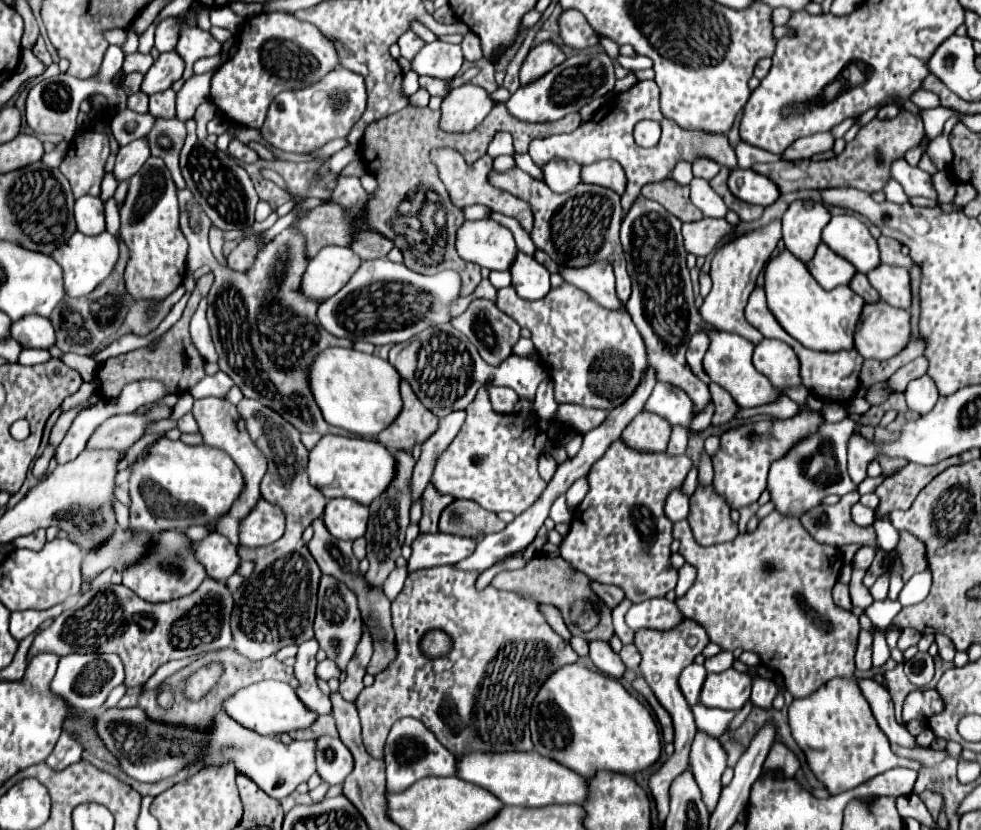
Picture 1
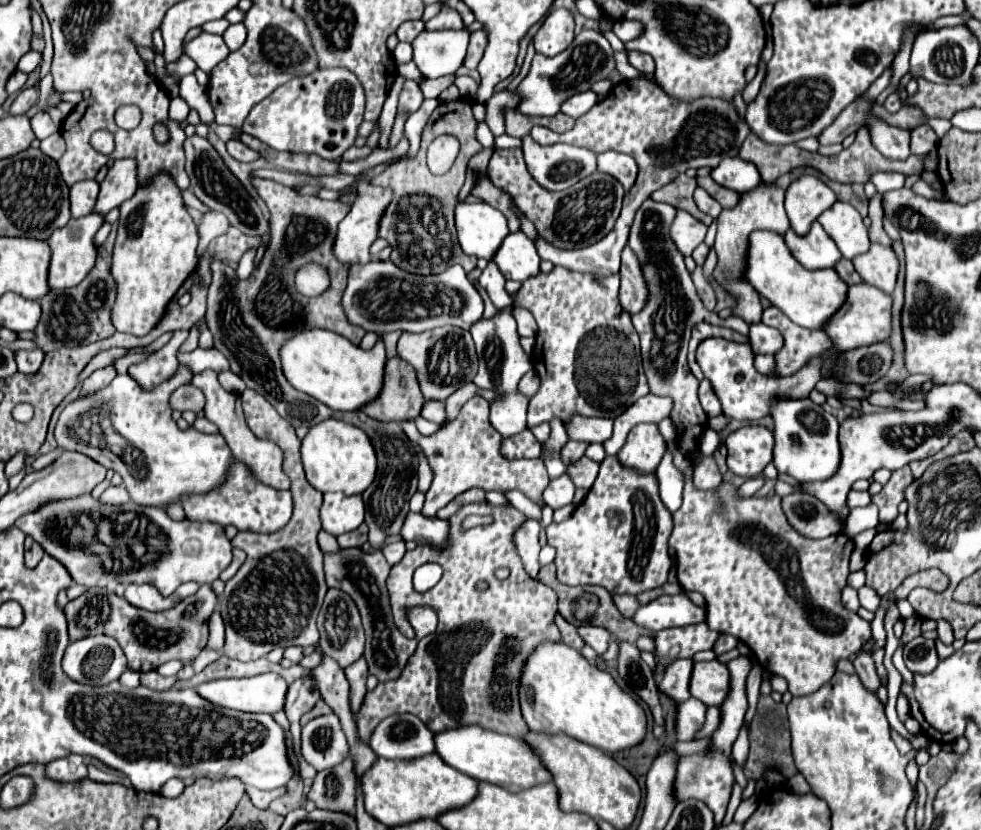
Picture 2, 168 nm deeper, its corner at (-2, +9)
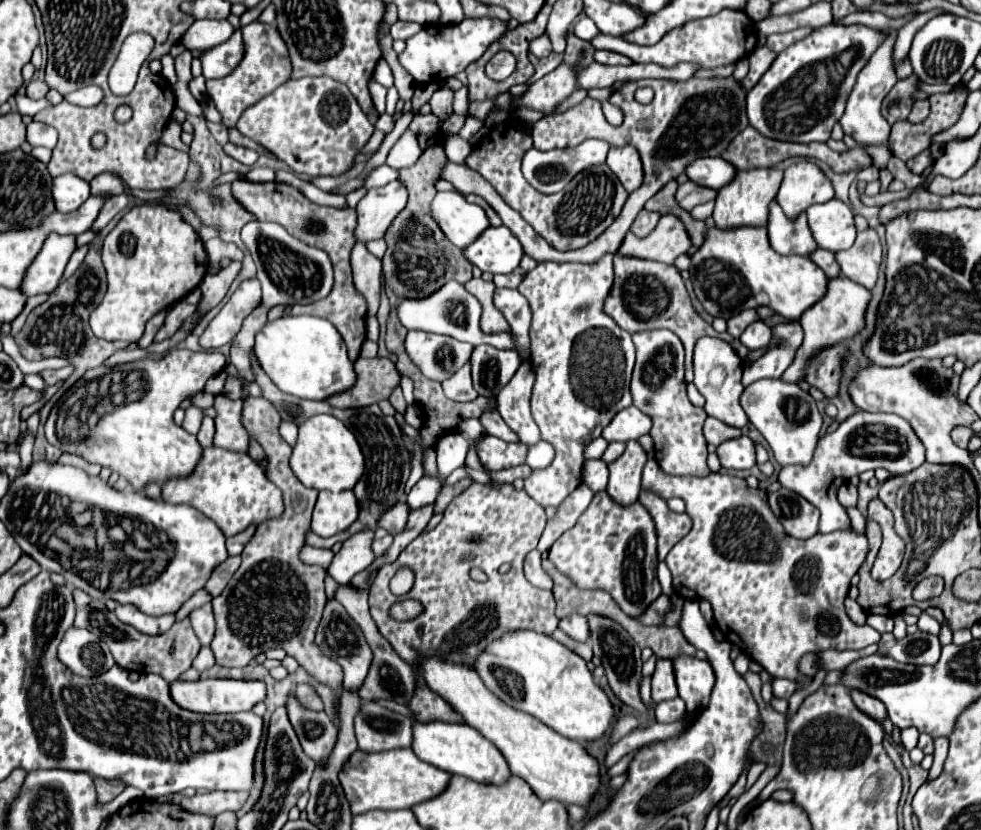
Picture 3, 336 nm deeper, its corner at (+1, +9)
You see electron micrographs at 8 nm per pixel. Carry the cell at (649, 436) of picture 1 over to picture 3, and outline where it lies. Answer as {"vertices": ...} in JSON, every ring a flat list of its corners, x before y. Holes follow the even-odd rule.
{"vertices":[[629,441,623,455,609,465,607,493,623,505,631,505,641,491,641,473,647,463,647,453,639,441]]}

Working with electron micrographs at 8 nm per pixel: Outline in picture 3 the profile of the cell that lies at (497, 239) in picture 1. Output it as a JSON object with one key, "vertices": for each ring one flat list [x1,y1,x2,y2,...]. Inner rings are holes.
{"vertices":[[437,193,431,205,431,213,447,239,459,249,467,249,485,229,491,227,485,211,467,203,459,193]]}

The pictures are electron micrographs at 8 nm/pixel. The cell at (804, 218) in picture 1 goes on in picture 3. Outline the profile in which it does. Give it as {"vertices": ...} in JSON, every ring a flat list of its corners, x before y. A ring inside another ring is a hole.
{"vertices":[[793,163,783,177,777,203,789,219,797,219,815,203,833,199,833,185,813,163]]}

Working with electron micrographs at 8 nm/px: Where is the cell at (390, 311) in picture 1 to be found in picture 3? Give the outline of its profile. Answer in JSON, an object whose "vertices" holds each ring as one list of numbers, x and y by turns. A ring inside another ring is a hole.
{"vertices":[[445,283,441,289,427,297,417,297,417,299,401,299,397,305,397,317,407,329,419,329,419,331,433,331,433,333,443,333,451,335,459,341,469,341,471,345,481,345,487,343,487,335,479,329,479,325,471,319,467,319,467,303,465,303,465,291,449,293,449,283]]}

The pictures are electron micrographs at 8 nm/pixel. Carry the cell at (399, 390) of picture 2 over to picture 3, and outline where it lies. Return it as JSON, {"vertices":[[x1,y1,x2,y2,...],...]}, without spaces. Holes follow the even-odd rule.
{"vertices":[[375,357,375,359,357,359,357,385,349,393,341,393,341,397,333,397,331,403,337,409,359,409,383,399,389,399,393,389,401,383,401,373,397,371,391,359]]}

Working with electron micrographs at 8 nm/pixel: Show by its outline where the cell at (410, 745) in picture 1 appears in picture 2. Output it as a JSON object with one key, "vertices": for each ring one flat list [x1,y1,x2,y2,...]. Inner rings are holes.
{"vertices":[[390,715,372,731,368,745,384,759,412,759,434,753,434,733,416,715]]}

